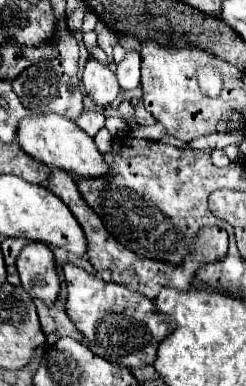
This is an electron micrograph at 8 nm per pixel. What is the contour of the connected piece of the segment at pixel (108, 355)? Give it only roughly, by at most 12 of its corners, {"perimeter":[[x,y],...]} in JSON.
{"perimeter":[[64,266],[68,318],[94,354],[154,362],[170,328],[152,300]]}

